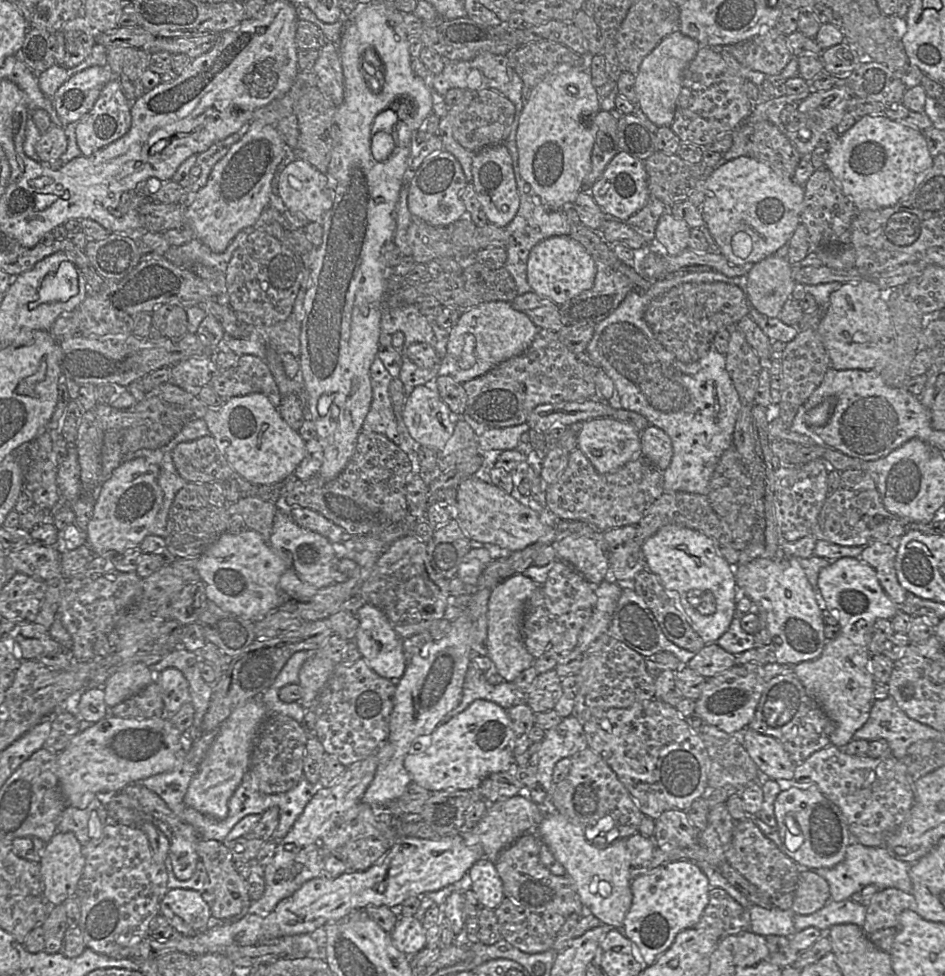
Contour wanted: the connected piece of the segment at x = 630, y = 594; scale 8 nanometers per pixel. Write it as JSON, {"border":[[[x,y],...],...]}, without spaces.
{"border":[[[631,585],[622,587],[622,593],[613,613],[608,633],[644,658],[650,658],[658,652],[667,651],[674,654],[682,664],[687,664],[696,653],[678,647],[667,639],[653,613]]]}

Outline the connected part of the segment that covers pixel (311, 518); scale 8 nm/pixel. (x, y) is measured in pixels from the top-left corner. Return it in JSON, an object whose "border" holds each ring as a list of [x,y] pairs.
{"border":[[[290,507],[288,514],[301,527],[326,537],[331,543],[343,542],[345,531],[309,508]]]}

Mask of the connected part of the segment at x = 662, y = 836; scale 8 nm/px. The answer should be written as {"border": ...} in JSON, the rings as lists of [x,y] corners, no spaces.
{"border":[[[666,810],[655,820],[654,841],[662,850],[688,847],[696,843],[699,832],[686,811]]]}

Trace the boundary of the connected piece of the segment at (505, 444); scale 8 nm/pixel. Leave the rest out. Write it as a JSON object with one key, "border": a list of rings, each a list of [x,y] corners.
{"border":[[[466,413],[460,416],[461,419],[473,429],[478,444],[484,451],[506,451],[516,449],[521,434],[531,429],[526,423],[504,428],[487,427],[478,423]]]}

